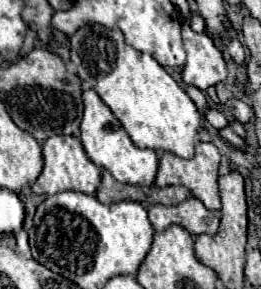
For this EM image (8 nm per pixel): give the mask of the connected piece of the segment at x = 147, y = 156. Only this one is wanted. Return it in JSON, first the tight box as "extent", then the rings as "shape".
{"extent":[81,90,159,186],"shape":[[[85,90],[83,92],[83,102],[85,102],[85,112],[81,120],[81,144],[87,152],[87,156],[99,166],[105,168],[113,174],[117,182],[123,184],[141,184],[141,186],[151,186],[159,168],[157,154],[153,150],[141,150],[137,148],[121,122],[115,118],[115,114],[109,110],[109,106],[99,98],[95,90]]]}

